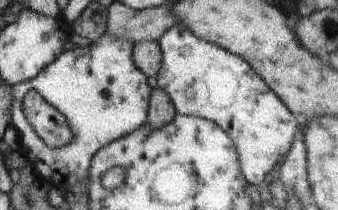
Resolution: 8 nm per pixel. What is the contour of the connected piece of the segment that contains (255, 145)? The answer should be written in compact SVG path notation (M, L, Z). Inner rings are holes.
M173 25L158 40L162 52L161 68L157 73L158 87L168 94L177 113L214 122L235 143L240 169L249 184L262 186L265 174L276 164L283 164L295 134L300 130L298 117L279 100L265 81L240 56L231 54L213 43L200 39L188 28Z

